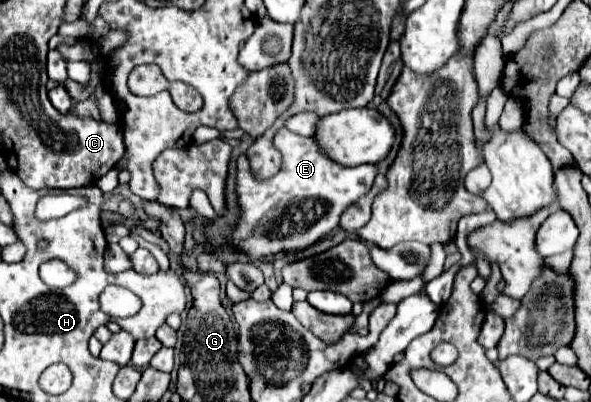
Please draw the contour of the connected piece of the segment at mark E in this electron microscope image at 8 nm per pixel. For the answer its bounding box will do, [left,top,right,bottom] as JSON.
[229,129,377,259]

